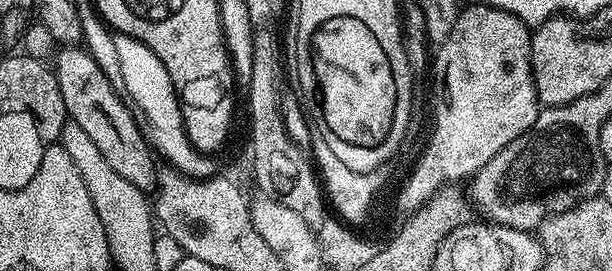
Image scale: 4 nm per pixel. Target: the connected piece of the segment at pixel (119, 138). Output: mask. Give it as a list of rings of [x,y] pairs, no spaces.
[[[69,44],[58,49],[55,54],[56,62],[57,83],[59,92],[63,92],[63,104],[68,121],[79,124],[80,128],[87,132],[88,138],[99,148],[100,155],[107,160],[107,164],[119,176],[130,181],[135,188],[144,192],[152,191],[157,184],[158,171],[156,164],[153,164],[154,151],[151,149],[134,111],[123,101],[122,95],[114,83],[106,77],[102,68],[89,54],[88,49],[82,48],[80,45]]]

